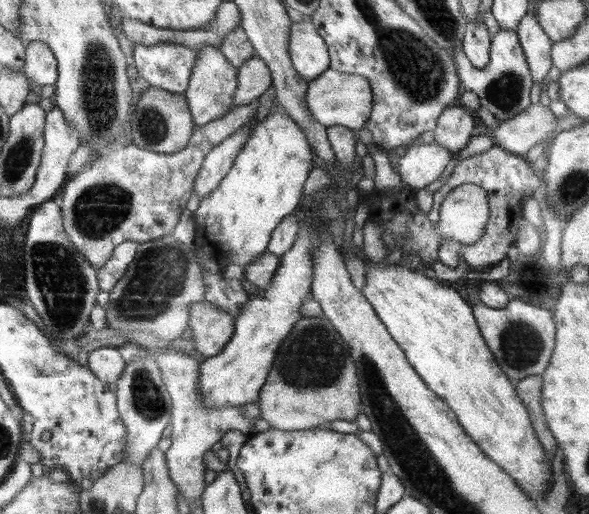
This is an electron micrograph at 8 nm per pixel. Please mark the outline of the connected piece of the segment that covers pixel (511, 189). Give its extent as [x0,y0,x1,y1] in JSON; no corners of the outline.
[428,144,541,277]

